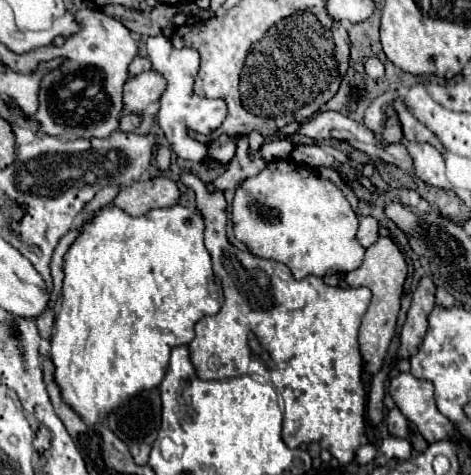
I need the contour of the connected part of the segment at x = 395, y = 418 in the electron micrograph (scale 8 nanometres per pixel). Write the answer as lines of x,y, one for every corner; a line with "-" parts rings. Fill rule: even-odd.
397,408
389,410
387,428
389,428
389,434
393,434
395,438
407,438
407,418

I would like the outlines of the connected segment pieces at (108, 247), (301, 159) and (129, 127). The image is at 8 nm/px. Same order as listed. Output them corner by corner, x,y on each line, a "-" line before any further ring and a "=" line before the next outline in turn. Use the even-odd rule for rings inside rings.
179,204
171,206
171,208
157,208
157,210
149,210
147,214
141,214
141,216
129,216
125,214
123,210
111,206
111,208
103,208
99,212
95,212
95,216
91,220
87,220
81,228
81,232
77,234
75,242
69,246
65,258
63,258
63,288
61,288
61,310
55,318
55,334
51,334
51,362
55,366
55,372
53,372
53,378
55,378
55,384
61,388
61,398
67,406
71,406
79,416
81,420
87,424
87,426
93,426
93,424
99,424
103,420
109,418
109,414
117,412
121,406
125,406
131,398
135,398
137,394
141,394
143,390
153,390
161,384
165,372
167,372
167,366
169,366
169,352
175,348
175,346
187,346
193,338
195,338
195,324
203,318
203,316
209,316
209,314
217,314
221,310
221,298
215,298
211,292
209,292
209,284
215,282
215,276
213,276
213,268
211,268
211,256
203,244
203,216
199,212
193,212
189,208
183,208
=
311,144
311,146
295,146
295,150
291,152
291,158
299,164
305,164
305,166
311,166
311,168
317,168
317,166
329,166
329,168
335,168
335,170
341,170
341,164
329,154
325,152
321,146
317,144
=
123,114
119,118
119,132
135,132
141,124
141,116
139,114

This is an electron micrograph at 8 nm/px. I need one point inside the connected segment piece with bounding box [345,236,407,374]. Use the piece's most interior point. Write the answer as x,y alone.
383,271

